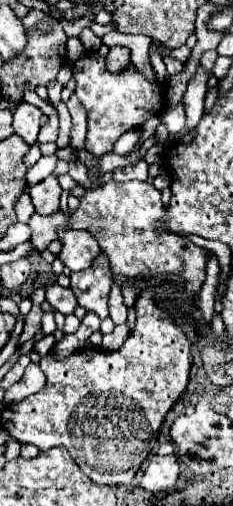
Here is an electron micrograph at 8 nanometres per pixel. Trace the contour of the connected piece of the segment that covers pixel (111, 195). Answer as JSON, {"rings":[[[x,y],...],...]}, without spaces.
{"rings":[[[108,180],[98,188],[88,188],[80,196],[80,204],[76,210],[66,212],[60,208],[50,216],[34,214],[30,218],[32,228],[32,244],[38,252],[44,252],[50,242],[58,240],[58,228],[72,230],[88,230],[100,244],[106,254],[112,274],[124,276],[130,280],[162,280],[170,284],[180,284],[184,290],[172,298],[168,298],[176,318],[188,320],[188,312],[196,310],[194,298],[206,280],[206,258],[208,250],[196,246],[190,238],[182,238],[170,232],[158,234],[154,224],[164,216],[166,208],[160,202],[160,192],[150,182],[114,182]]]}

